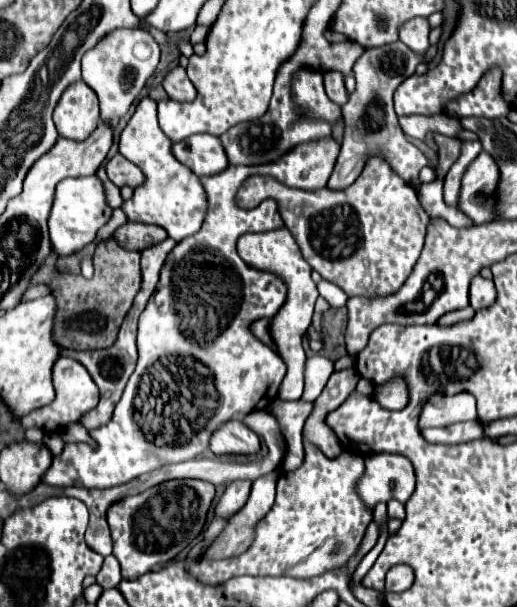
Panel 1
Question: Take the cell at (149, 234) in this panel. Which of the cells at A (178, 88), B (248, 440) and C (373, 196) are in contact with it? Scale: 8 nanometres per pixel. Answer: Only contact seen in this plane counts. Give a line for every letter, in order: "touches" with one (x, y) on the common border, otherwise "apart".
A: apart
B: apart
C: apart

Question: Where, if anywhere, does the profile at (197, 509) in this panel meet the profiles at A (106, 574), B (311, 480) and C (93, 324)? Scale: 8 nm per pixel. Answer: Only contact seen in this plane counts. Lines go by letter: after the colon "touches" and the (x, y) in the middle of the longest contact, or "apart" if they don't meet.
A: touches (119, 564)
B: touches (191, 545)
C: apart

